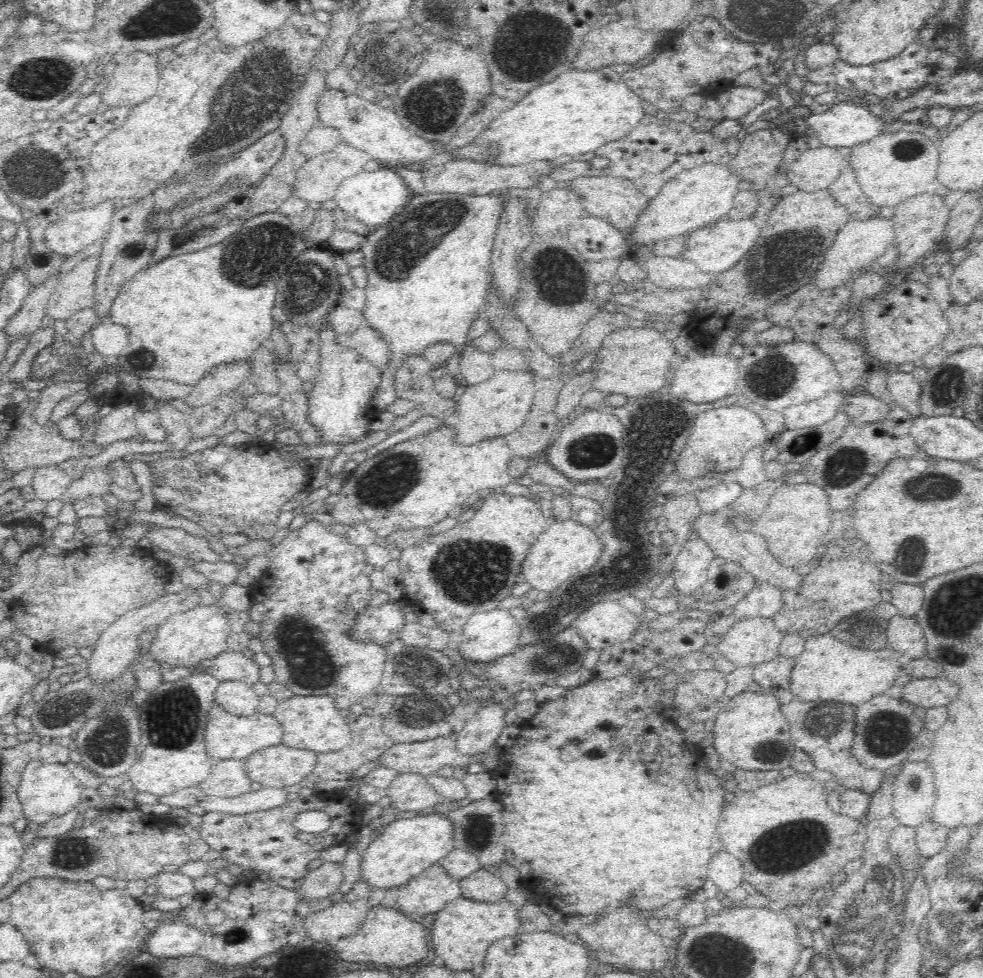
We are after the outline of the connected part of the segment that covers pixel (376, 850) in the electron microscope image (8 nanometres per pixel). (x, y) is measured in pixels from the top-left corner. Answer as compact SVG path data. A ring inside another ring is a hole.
M444 810L438 814L402 818L390 824L378 840L374 839L368 845L361 860L361 878L366 879L370 888L397 890L411 878L446 858L452 849L454 849L454 826L444 815Z

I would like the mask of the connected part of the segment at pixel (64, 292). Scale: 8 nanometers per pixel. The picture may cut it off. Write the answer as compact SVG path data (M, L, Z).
M90 256L62 276L56 292L48 302L48 310L45 311L59 326L76 311L94 307L98 264L100 258Z

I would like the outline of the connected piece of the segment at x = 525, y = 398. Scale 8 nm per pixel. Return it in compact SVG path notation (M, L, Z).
M518 370L495 371L490 380L466 388L459 392L455 417L452 420L454 440L466 446L485 438L506 437L518 430L526 422L535 394L532 373Z

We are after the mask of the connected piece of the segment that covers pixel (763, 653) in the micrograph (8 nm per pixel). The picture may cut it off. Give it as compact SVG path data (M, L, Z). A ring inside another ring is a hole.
M754 617L736 620L726 634L719 637L715 656L728 658L738 668L756 666L774 660L784 634L772 618Z

